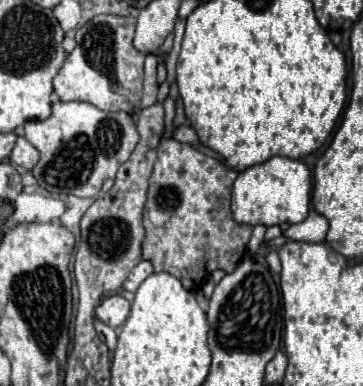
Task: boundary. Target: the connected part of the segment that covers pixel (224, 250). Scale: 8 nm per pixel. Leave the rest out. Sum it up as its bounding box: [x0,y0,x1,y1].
[142,141,252,291]

